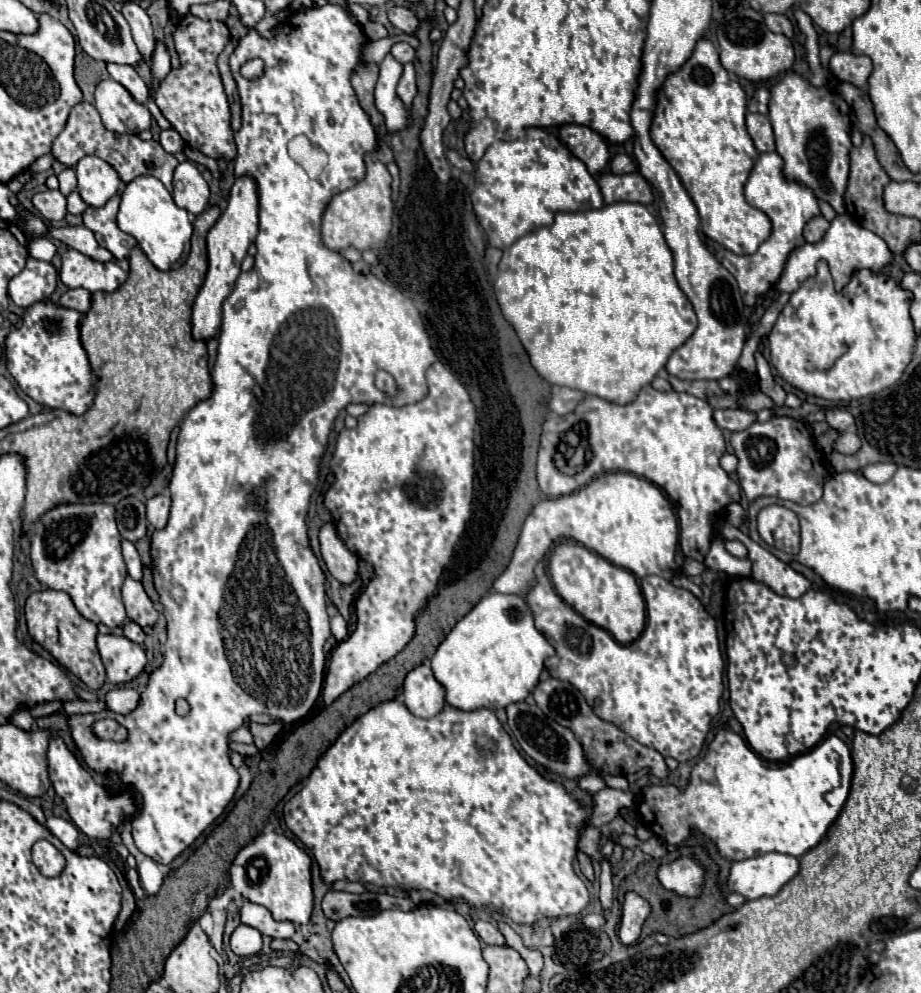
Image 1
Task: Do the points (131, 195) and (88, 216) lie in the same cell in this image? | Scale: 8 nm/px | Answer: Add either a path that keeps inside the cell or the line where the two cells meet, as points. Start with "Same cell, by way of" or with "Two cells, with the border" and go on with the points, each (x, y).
Two cells, with the border (119, 195), (120, 205), (117, 213), (118, 226), (120, 227), (120, 230), (123, 230), (126, 234), (133, 236), (137, 240), (137, 245)

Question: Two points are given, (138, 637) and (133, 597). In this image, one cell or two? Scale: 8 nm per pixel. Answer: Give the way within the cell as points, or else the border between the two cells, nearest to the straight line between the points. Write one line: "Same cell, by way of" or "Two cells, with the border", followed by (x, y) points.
Two cells, with the border (127, 619), (130, 619), (132, 622), (135, 622), (136, 624), (139, 624), (141, 627), (143, 627)

